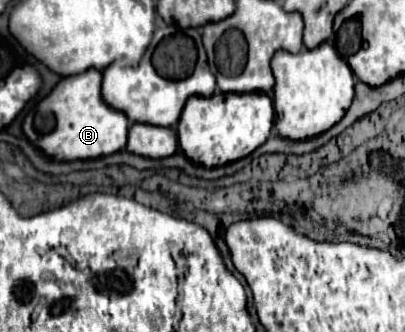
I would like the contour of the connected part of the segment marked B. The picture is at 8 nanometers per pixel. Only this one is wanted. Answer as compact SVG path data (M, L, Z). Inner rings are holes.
M87 70L83 74L61 78L57 86L41 100L41 104L41 108L35 108L25 118L23 134L43 156L53 162L95 160L101 156L111 156L127 144L129 120L123 112L117 112L103 102L99 70ZM53 118L57 118L57 126L53 126Z

